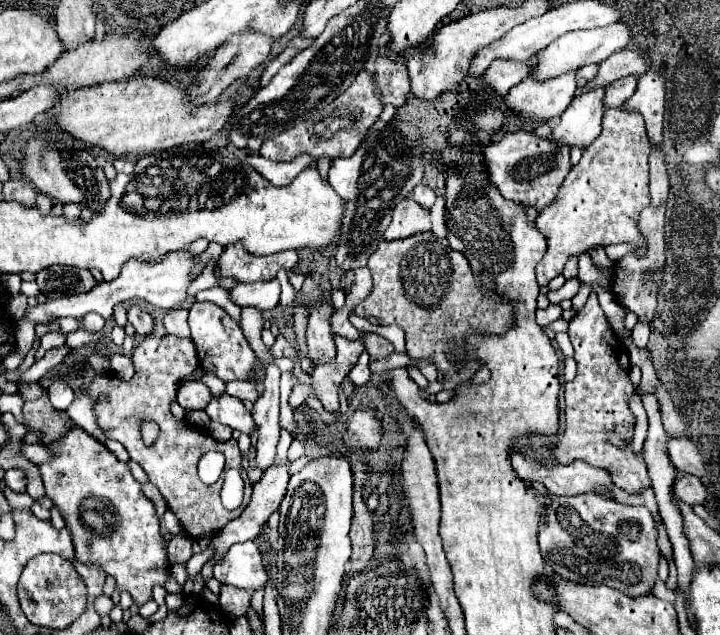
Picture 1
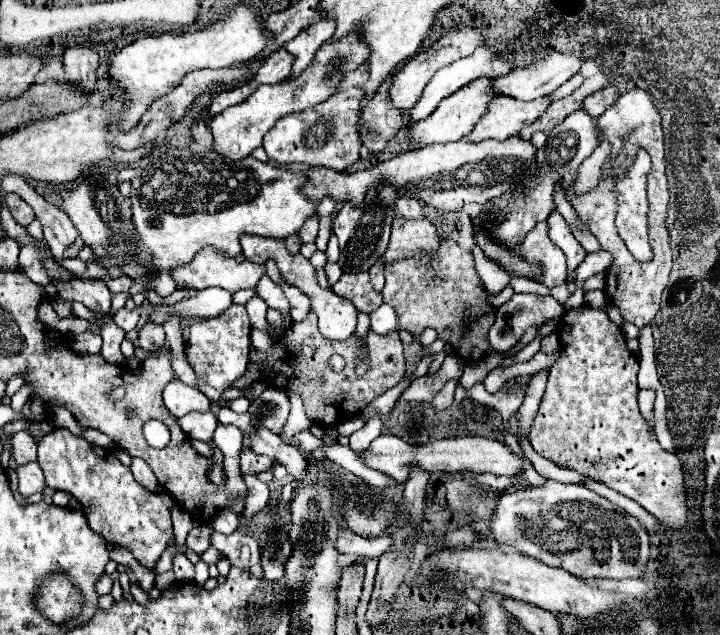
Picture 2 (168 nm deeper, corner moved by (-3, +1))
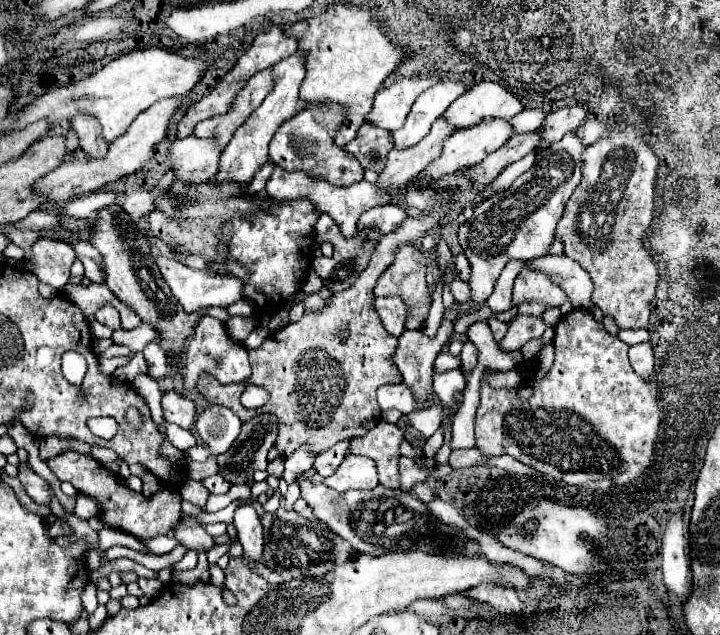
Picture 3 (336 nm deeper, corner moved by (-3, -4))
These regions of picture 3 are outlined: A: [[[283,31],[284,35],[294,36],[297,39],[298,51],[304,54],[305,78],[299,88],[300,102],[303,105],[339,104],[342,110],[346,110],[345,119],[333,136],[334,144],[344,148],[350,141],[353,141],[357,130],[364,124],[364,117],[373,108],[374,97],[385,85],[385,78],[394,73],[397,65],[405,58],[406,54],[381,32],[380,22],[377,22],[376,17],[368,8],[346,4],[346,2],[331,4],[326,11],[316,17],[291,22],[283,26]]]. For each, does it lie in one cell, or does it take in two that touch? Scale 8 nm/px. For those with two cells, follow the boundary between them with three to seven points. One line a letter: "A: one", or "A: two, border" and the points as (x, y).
A: one

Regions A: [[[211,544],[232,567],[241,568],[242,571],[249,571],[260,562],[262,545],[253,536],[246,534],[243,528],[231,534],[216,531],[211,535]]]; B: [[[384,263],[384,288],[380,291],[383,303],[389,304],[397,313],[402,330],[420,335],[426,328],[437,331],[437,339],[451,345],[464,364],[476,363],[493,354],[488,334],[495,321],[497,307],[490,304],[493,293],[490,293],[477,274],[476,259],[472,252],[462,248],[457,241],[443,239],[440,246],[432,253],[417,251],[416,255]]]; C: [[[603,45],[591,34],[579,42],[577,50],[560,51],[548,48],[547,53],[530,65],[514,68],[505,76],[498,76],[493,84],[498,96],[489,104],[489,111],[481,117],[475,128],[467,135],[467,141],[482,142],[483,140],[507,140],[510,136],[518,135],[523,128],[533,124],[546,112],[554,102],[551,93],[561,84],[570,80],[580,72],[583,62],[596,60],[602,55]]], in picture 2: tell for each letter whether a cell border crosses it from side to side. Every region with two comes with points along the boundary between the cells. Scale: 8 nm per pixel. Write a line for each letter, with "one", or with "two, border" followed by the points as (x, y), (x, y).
A: one
B: one
C: two, border (498, 95), (512, 95), (524, 101), (535, 99), (545, 94), (550, 95)

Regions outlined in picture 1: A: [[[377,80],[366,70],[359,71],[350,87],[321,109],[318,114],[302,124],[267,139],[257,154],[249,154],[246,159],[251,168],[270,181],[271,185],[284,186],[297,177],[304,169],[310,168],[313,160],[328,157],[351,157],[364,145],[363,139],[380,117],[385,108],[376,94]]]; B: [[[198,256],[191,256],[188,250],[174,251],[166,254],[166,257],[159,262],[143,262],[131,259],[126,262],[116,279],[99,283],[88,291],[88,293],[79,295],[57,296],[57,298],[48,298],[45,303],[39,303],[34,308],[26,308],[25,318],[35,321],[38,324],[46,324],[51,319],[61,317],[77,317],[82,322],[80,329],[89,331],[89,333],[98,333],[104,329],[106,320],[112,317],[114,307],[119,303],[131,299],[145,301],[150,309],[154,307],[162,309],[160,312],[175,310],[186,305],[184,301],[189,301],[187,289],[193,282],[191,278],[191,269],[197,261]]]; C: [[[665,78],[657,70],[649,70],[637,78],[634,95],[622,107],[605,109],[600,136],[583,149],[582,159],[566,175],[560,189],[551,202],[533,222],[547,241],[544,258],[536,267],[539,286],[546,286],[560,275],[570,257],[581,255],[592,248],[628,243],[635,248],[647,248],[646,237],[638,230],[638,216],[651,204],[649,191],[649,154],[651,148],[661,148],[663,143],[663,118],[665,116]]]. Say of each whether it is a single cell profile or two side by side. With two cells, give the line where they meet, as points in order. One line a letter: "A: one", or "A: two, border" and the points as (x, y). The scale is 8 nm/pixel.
A: two, border (258, 154), (276, 161), (287, 161), (299, 153), (306, 152), (313, 159)
B: two, border (78, 317), (92, 311), (98, 313), (105, 321)
C: two, border (622, 106), (630, 111), (637, 112), (642, 117), (646, 136), (651, 147)

